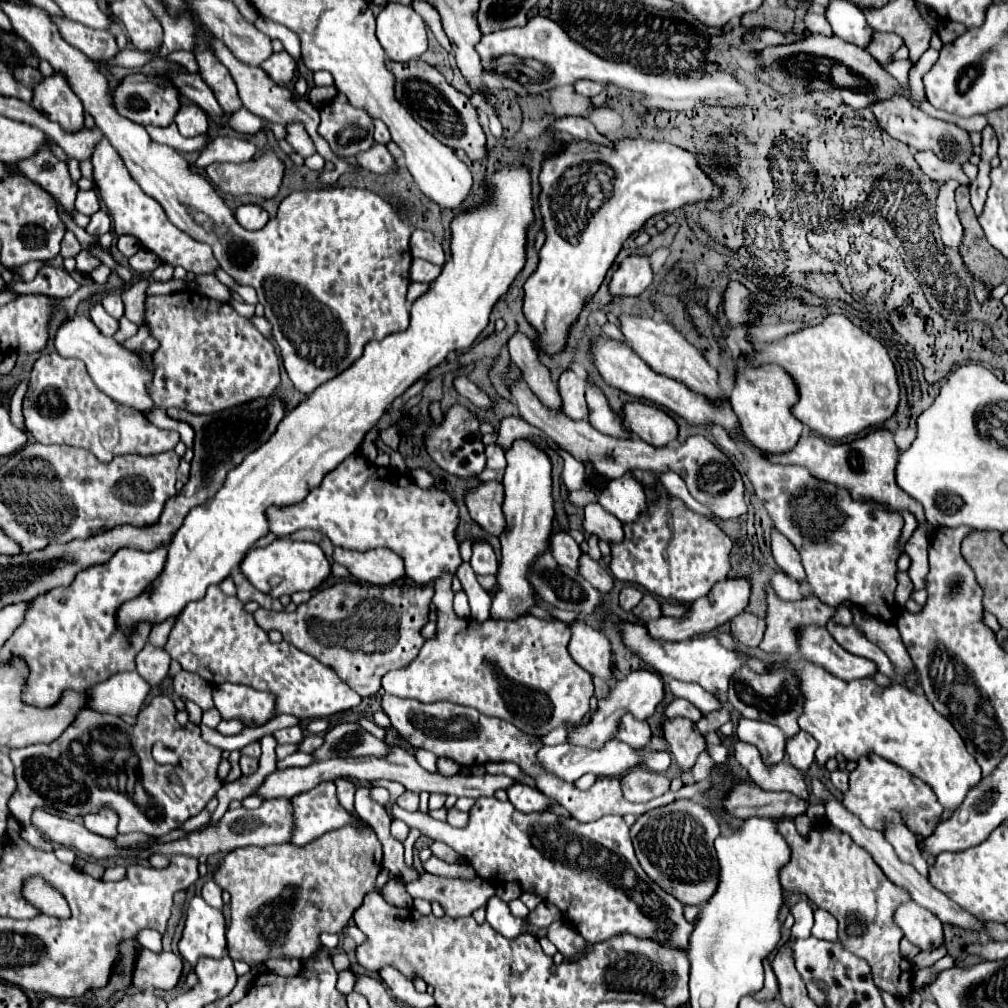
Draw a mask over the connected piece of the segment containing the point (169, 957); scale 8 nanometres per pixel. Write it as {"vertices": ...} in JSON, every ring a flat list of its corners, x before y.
{"vertices":[[142,950,134,968,134,986,142,990,172,990,178,984,182,970,184,962,182,958,176,958,174,952,154,954]]}

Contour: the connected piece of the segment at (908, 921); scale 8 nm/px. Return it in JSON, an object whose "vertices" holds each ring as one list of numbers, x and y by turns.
{"vertices":[[912,900,896,908,894,922,904,932,904,938,920,946,920,950,938,948,944,942,942,922,936,916,932,916,930,910,924,910]]}

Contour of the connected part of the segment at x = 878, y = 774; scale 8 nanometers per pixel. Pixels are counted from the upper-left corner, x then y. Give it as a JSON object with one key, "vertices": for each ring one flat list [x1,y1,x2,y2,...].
{"vertices":[[872,752,864,754,858,760,856,770,850,772,850,788,842,796,842,804,852,814,856,814,862,820,862,824,868,828,882,830,882,820,886,818,892,822,906,824,918,838,930,836,936,824,940,822,942,814,942,806,926,782,920,782,920,778,908,774,908,770]]}

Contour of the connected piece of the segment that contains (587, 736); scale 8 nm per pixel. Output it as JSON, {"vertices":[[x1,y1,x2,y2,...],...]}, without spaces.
{"vertices":[[636,670,636,672,628,674,628,678,618,680,610,688,610,694,606,698,598,700,598,708,596,708,596,712,592,714,592,718,586,726,568,730,568,744,588,746,592,750,600,750,600,746,604,746,604,742,610,742,612,738,616,738,616,726,620,724,620,718,624,714,632,714,634,718,646,720,648,716,654,714,660,700,662,700,662,680,660,680,660,676,652,670]]}

